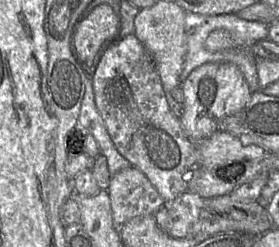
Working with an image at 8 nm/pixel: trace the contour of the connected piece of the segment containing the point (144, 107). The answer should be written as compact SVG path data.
M135 34L124 36L119 43L107 47L91 79L97 110L118 152L147 177L166 203L189 191L191 181L200 175L195 143L185 132L181 119L171 111L152 57Z

